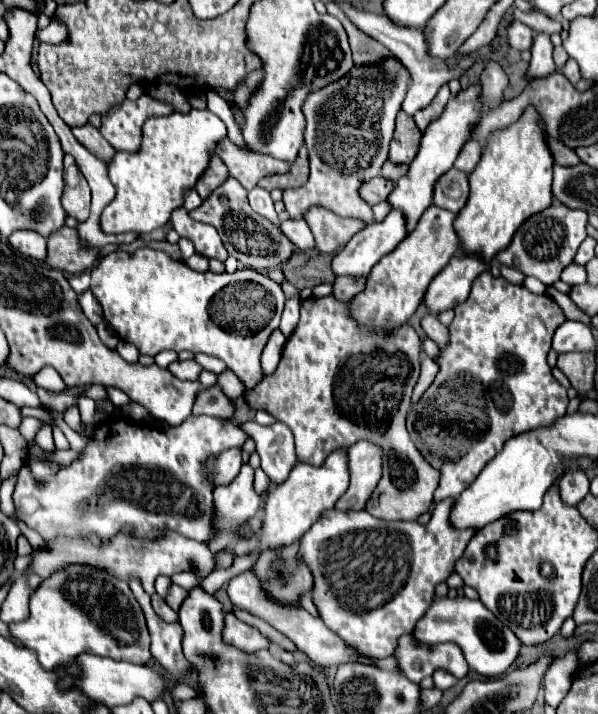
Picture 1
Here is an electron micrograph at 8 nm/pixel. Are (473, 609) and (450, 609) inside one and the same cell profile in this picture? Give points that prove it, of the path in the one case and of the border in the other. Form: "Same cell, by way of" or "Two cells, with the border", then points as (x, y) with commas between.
Same cell, by way of (461, 605)

